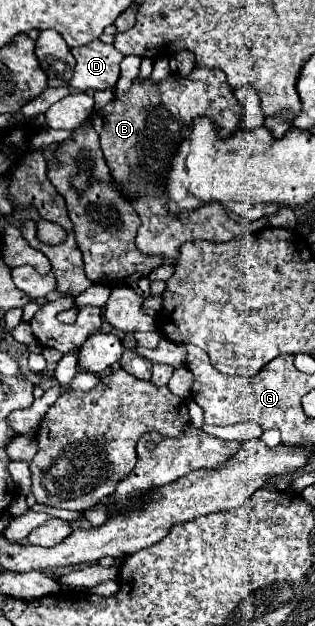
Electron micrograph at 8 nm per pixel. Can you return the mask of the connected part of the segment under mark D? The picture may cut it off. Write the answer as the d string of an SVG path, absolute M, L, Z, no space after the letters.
M92 40L90 44L84 44L80 48L72 48L72 54L76 58L76 70L72 80L68 82L72 88L86 92L90 90L108 90L116 88L116 82L120 78L120 60L124 58L112 44L104 44L102 40Z

